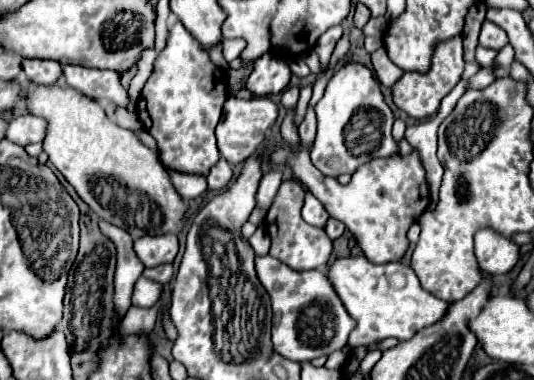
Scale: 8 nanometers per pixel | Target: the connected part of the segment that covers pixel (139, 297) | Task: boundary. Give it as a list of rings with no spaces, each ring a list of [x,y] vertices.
[[[141,276],[135,284],[135,290],[133,290],[133,306],[151,308],[159,300],[161,292],[163,292],[163,286],[159,282]]]

